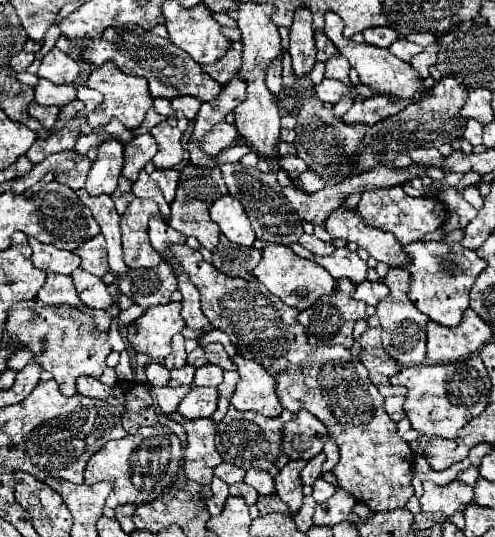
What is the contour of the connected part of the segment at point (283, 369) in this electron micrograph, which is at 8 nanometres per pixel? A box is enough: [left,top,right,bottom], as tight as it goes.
[171,245,413,513]

